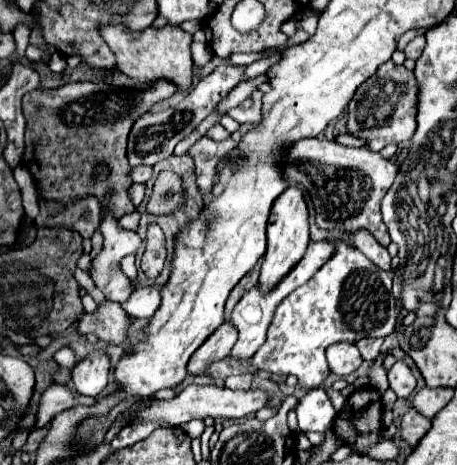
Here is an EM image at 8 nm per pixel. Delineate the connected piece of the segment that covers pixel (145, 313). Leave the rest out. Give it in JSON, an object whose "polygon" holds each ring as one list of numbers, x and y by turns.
{"polygon":[[155,284,155,286,143,286,143,288,133,290,131,298,123,304,123,308,133,318,151,318,161,304,161,300,159,300,161,288,163,286]]}

